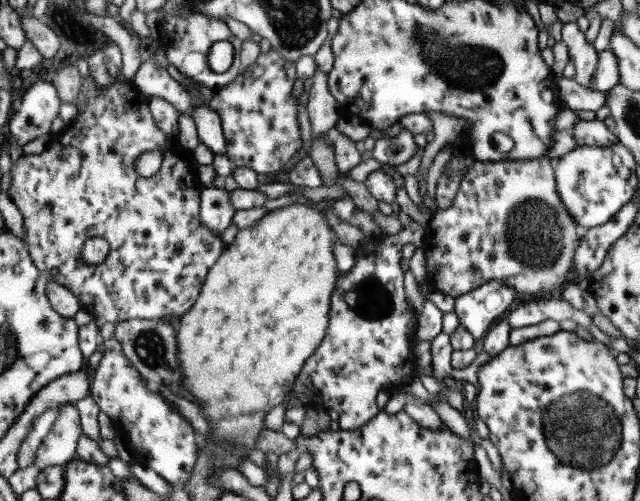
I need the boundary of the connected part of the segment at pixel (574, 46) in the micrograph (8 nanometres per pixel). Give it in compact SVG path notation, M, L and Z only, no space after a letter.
M576 23L563 24L561 35L561 42L568 48L568 57L575 71L573 79L580 86L592 89L591 78L597 60L593 46L586 43L584 34L579 32Z

